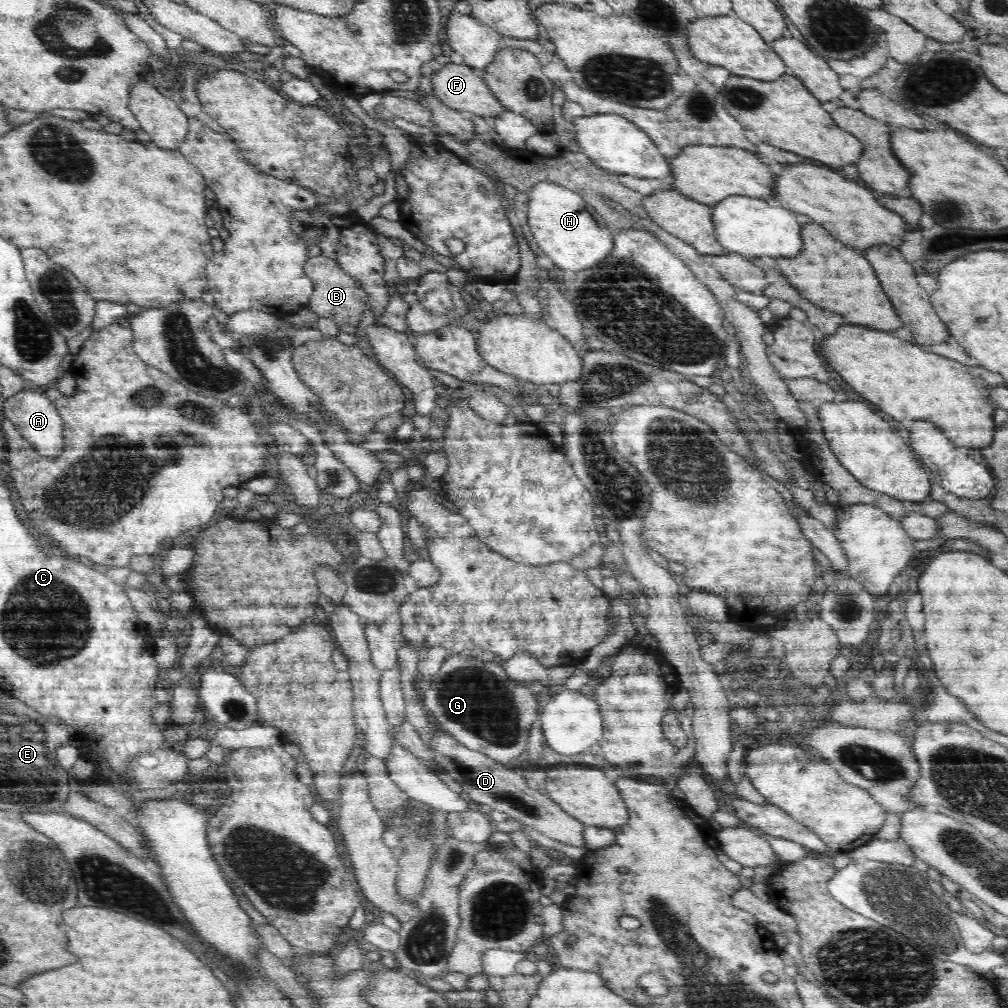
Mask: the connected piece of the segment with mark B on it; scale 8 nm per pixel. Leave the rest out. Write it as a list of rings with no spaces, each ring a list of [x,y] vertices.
[[[323,254],[310,257],[304,264],[304,272],[314,283],[314,294],[312,294],[310,302],[308,302],[308,307],[316,312],[319,317],[330,318],[338,327],[344,326],[344,324],[356,326],[356,320],[359,318],[361,310],[365,307],[363,302],[367,298],[365,298],[363,290],[359,288],[359,284],[353,282],[348,274],[340,270],[336,260],[329,259]]]

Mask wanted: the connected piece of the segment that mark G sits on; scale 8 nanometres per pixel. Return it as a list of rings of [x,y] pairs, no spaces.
[[[452,656],[443,662],[442,670],[431,682],[432,690],[421,692],[423,706],[435,724],[451,734],[460,744],[470,750],[482,752],[502,765],[507,765],[520,754],[526,752],[528,734],[532,724],[538,719],[537,703],[527,684],[510,680],[505,668],[496,662],[482,662],[480,658]]]

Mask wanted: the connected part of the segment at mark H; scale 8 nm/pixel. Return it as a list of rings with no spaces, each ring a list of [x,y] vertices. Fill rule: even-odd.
[[[537,181],[529,190],[527,221],[534,240],[552,262],[567,274],[592,268],[604,260],[613,246],[612,230],[602,223],[602,216],[582,194],[554,181]]]

